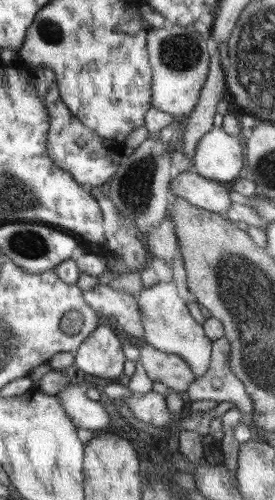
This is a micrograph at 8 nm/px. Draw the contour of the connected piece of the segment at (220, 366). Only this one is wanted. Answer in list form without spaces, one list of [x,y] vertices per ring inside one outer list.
[[[224,337],[212,345],[212,355],[207,372],[197,378],[187,390],[189,398],[196,400],[215,400],[218,403],[233,402],[245,417],[255,413],[253,402],[247,394],[245,385],[231,374],[228,363],[230,353],[229,341]]]

